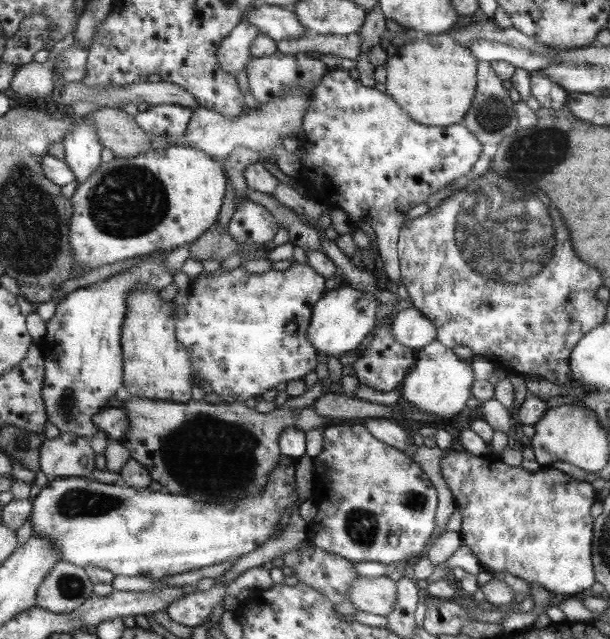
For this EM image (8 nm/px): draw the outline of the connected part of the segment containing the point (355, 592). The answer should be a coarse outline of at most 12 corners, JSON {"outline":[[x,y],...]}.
{"outline":[[386,576],[357,578],[355,608],[387,617],[398,604],[397,583]]}

